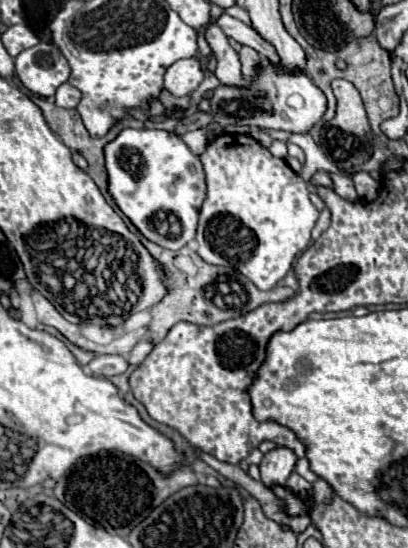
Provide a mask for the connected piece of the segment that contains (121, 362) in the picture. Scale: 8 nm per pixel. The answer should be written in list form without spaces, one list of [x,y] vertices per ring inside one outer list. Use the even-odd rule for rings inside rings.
[[[95,356],[91,362],[89,362],[89,372],[95,374],[95,376],[103,376],[103,378],[113,378],[113,376],[119,376],[123,374],[129,364],[123,356]]]

